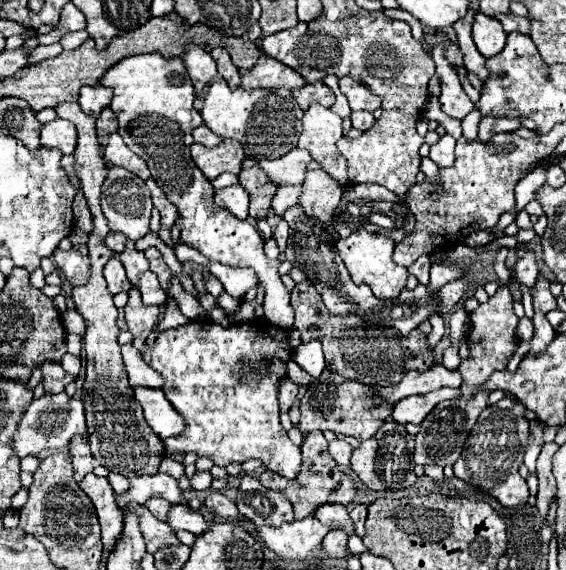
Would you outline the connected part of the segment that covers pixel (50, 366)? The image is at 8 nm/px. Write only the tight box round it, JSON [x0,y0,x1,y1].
[42,361,76,395]

